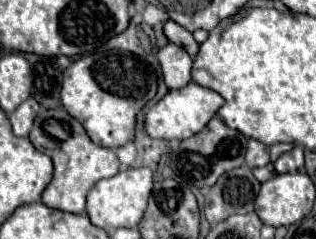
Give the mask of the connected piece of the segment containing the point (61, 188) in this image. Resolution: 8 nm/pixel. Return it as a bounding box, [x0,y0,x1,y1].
[30,107,120,213]

